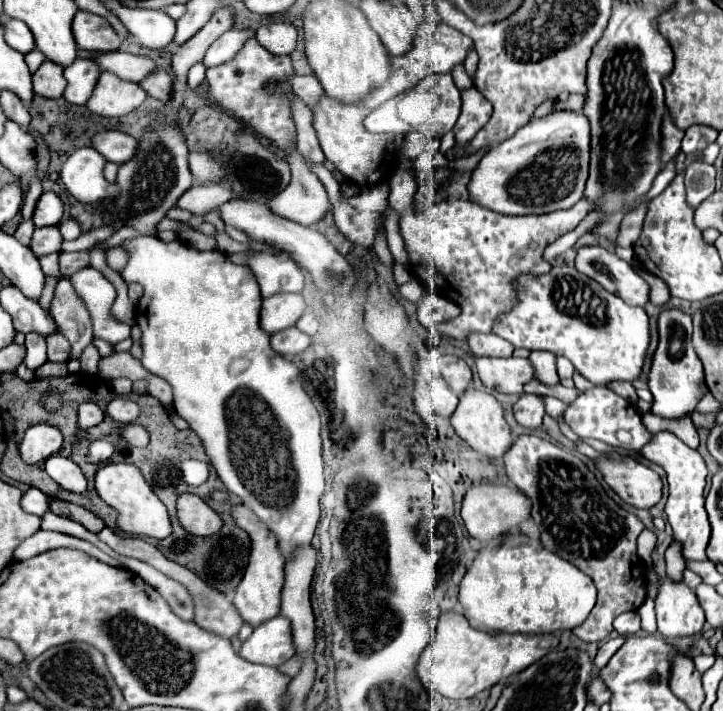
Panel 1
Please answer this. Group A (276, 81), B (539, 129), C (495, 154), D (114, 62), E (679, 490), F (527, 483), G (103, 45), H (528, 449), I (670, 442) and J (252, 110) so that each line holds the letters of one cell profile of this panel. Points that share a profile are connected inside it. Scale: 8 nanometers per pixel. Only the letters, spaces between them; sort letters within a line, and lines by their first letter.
A J
B C
D
E I
F H
G

